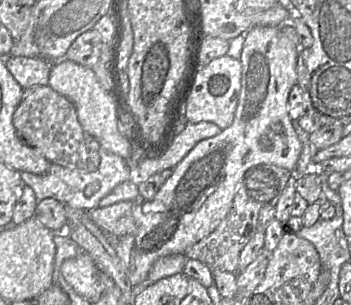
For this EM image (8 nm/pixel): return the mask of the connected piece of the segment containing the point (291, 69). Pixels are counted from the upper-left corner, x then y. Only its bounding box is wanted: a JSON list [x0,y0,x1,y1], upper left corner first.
[116,26,302,286]

